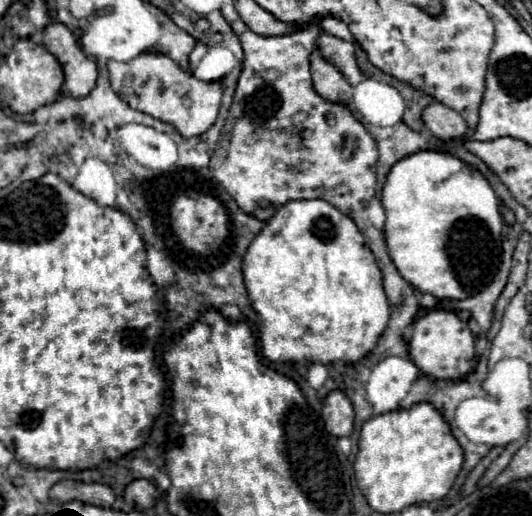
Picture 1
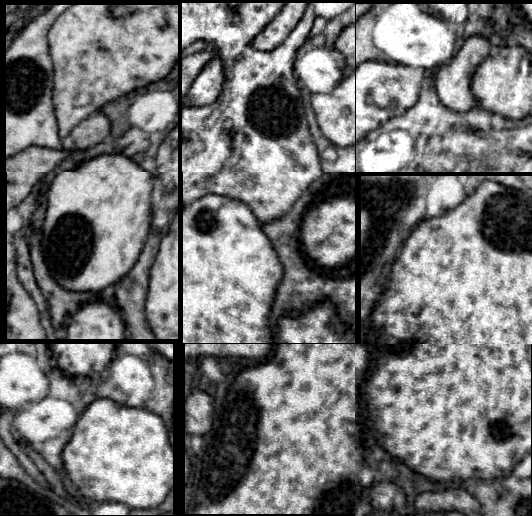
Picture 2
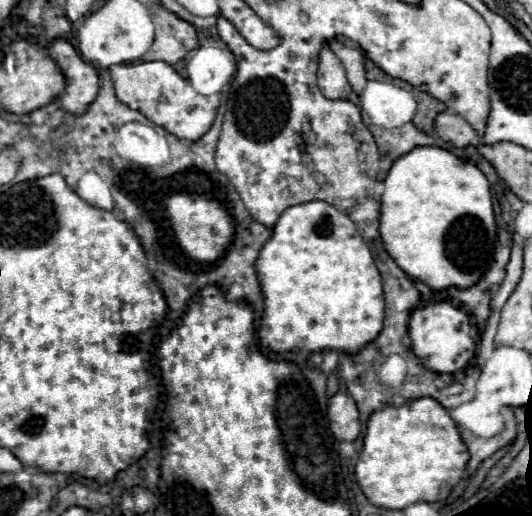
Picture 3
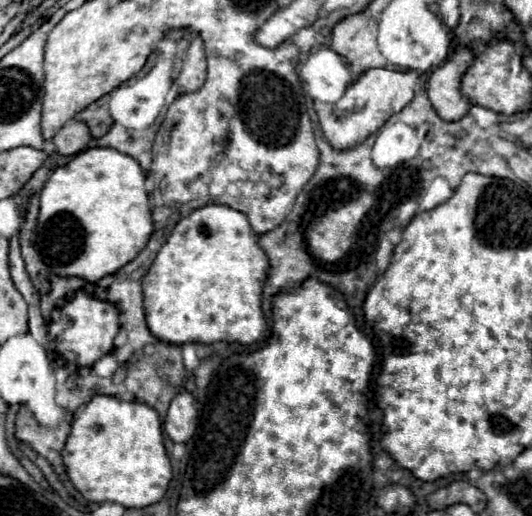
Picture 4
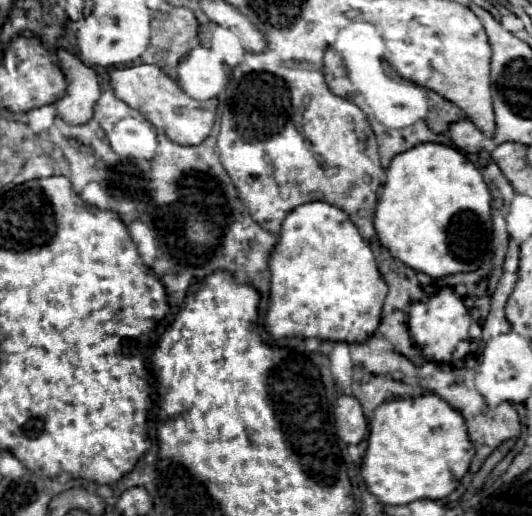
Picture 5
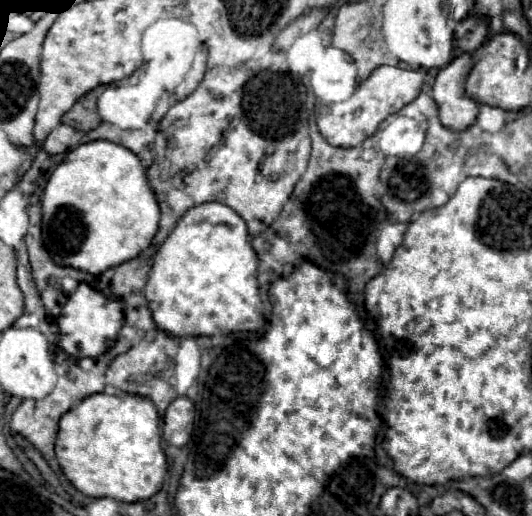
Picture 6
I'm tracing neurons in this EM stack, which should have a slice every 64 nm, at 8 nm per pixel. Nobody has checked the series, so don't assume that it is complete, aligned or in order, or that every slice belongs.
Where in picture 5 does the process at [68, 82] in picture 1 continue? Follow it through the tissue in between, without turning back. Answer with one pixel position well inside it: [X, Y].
[77, 107]

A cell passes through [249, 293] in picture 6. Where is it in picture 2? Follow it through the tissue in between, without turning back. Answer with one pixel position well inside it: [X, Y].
[208, 294]

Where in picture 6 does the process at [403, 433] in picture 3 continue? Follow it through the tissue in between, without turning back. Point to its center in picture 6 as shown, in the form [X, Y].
[109, 447]

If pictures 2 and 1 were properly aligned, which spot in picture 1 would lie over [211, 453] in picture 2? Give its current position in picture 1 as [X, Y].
[334, 457]

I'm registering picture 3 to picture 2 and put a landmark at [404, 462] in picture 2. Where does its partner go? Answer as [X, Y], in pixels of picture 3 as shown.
[123, 462]

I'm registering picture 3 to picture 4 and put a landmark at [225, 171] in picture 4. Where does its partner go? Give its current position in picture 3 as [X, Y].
[305, 168]

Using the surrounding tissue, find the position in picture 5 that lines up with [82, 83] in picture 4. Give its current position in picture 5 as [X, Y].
[450, 76]

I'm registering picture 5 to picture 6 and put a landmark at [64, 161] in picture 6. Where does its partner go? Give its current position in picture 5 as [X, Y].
[467, 161]

